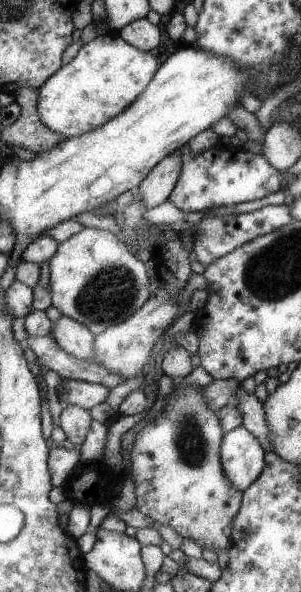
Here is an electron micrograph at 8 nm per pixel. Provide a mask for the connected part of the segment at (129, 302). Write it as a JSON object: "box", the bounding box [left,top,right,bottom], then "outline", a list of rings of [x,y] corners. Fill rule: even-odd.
{"box":[51,227,152,334],"outline":[[[86,227],[59,245],[51,260],[51,288],[54,305],[70,318],[89,326],[94,334],[102,334],[108,327],[120,324],[140,310],[149,300],[152,281],[148,266],[138,260],[116,235],[96,227]]]}

